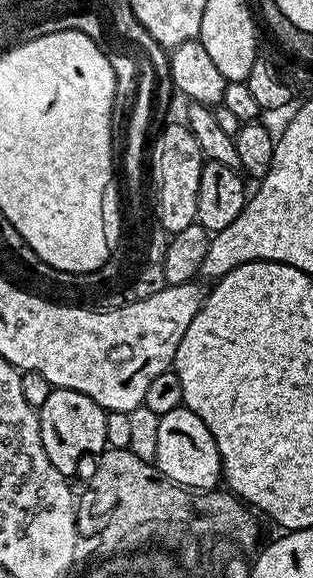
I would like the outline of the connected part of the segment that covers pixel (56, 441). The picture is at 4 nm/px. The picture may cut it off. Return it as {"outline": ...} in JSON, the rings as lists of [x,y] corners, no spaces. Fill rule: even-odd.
{"outline":[[[55,388],[46,397],[46,405],[38,409],[42,449],[50,457],[50,465],[65,477],[75,476],[83,454],[99,456],[108,447],[106,441],[106,412],[90,397],[77,391]]]}

